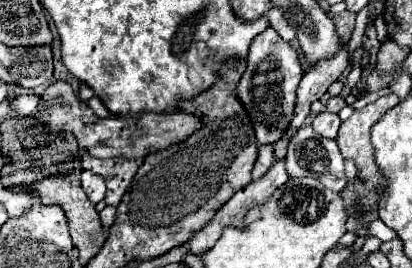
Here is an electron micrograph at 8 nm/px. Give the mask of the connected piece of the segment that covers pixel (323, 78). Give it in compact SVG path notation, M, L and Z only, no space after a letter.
M341 48L341 52L329 60L319 62L317 66L313 66L301 80L299 88L297 88L297 102L295 102L295 112L293 112L293 122L289 124L289 130L285 132L285 138L281 138L281 142L275 144L275 162L283 160L287 156L287 146L291 142L291 138L295 136L295 132L301 128L301 124L305 122L305 118L309 116L311 104L315 100L319 100L327 88L343 74L343 70L349 66L347 60L347 48Z

